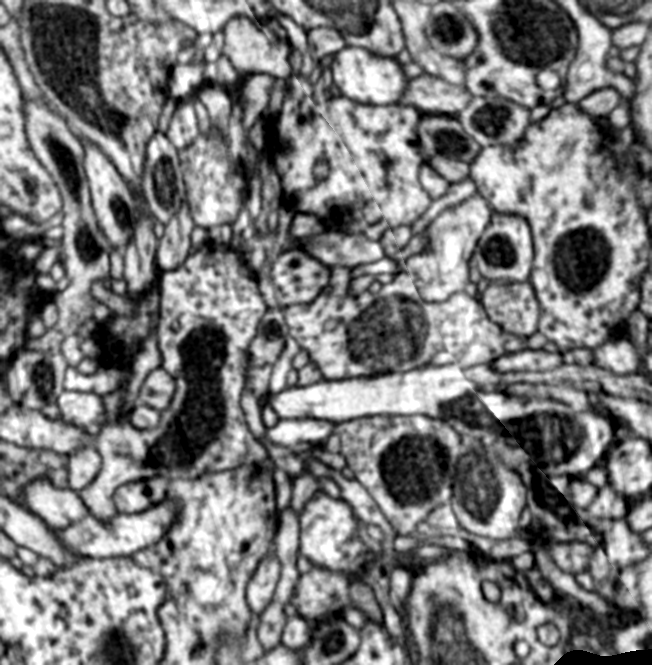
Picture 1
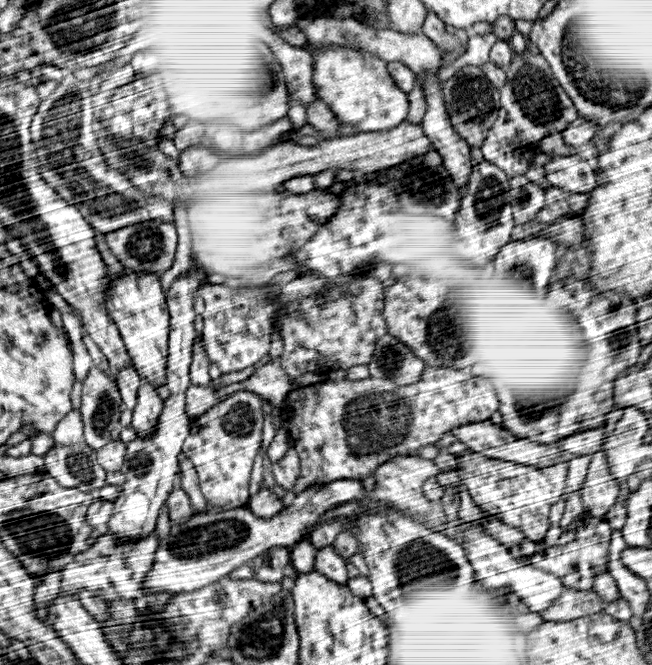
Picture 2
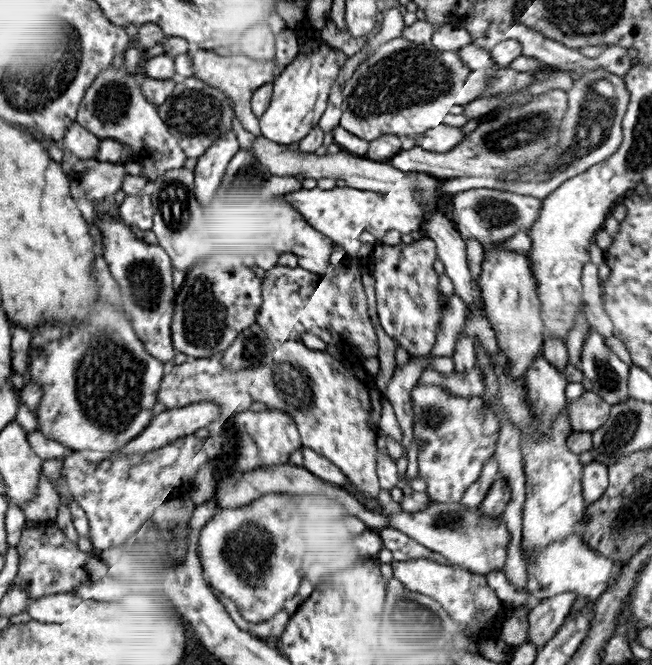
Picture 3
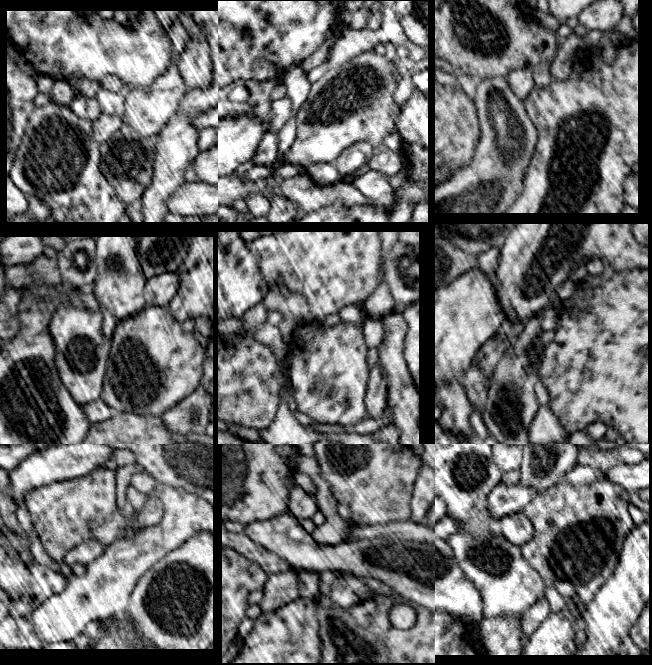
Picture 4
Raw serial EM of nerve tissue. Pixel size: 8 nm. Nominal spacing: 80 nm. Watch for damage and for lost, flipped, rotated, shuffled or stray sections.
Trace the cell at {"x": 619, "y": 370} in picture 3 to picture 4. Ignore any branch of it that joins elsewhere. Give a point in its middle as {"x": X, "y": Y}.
{"x": 509, "y": 408}

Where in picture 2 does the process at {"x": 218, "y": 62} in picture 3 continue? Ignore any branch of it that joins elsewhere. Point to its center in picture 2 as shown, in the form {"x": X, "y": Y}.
{"x": 418, "y": 52}

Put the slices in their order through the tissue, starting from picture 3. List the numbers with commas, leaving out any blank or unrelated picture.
3, 2, 4, 1

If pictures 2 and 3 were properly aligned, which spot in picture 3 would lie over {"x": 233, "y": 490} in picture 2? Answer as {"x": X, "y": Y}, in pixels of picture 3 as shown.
{"x": 440, "y": 482}

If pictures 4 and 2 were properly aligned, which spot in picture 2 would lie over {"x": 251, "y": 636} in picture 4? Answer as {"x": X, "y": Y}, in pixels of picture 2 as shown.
{"x": 358, "y": 599}

